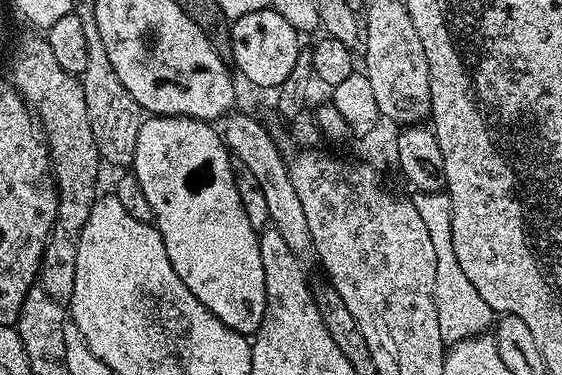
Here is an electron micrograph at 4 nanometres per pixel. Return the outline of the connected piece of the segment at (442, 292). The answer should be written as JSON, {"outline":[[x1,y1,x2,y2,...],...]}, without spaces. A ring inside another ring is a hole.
{"outline":[[433,232,430,241,432,241,435,253,434,306,437,308,442,340,446,344,455,344,485,333,493,325,494,313,478,294,478,288,474,288,474,284,470,284,466,272,462,272,462,264,458,264,458,255,456,255,454,235,451,232,444,232,444,234],[456,322,476,323,473,326,464,327,459,326]]}

